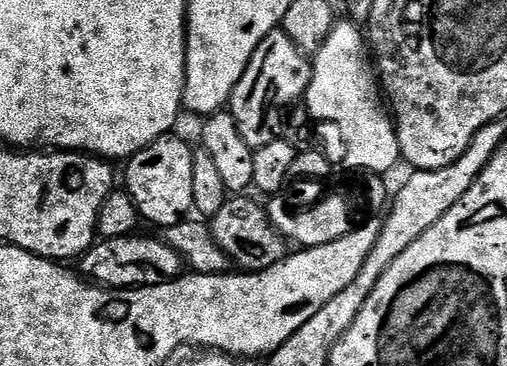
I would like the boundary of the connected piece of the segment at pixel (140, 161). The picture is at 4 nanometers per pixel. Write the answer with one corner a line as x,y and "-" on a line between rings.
177,135
158,138
150,147
127,158
128,170
122,173
126,192
132,196
141,218
157,227
185,220
193,212
194,149

